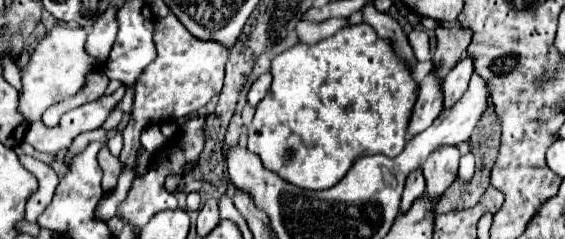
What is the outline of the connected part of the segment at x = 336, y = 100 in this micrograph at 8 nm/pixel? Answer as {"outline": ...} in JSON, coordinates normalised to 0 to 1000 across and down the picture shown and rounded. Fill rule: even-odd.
{"outline":[[[657,105],[607,113],[558,188],[526,180],[483,247],[480,314],[483,347],[451,456],[437,615],[462,657],[469,707],[490,724],[501,757],[550,799],[582,791],[611,741],[628,665],[667,640],[696,665],[713,632],[738,347],[696,222],[692,180],[674,163]]]}

